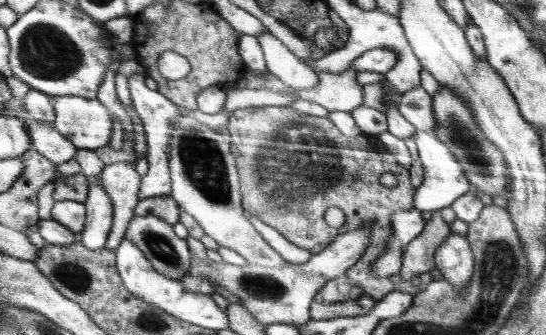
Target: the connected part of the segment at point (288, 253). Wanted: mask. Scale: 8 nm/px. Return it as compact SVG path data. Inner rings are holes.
M247 215L249 222L256 228L256 231L265 239L265 242L274 248L286 262L292 264L303 264L312 257L312 252L295 246L289 242L276 228L261 222L256 216Z

